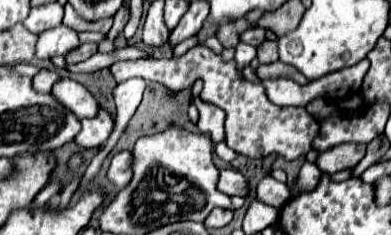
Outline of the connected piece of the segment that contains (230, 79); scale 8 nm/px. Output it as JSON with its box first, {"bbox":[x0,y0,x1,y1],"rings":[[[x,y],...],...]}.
{"bbox":[111,45,319,159],"rings":[[[205,45],[189,49],[181,57],[173,59],[139,59],[139,61],[119,61],[111,67],[117,83],[131,77],[149,79],[153,83],[165,85],[165,89],[177,93],[191,89],[197,79],[203,81],[199,99],[211,103],[225,111],[225,143],[239,155],[251,159],[263,159],[267,155],[281,155],[285,159],[297,159],[311,151],[311,141],[319,133],[319,123],[303,107],[277,107],[265,97],[265,87],[261,81],[253,83],[237,73],[235,61],[223,61],[221,55],[213,53]]]}

